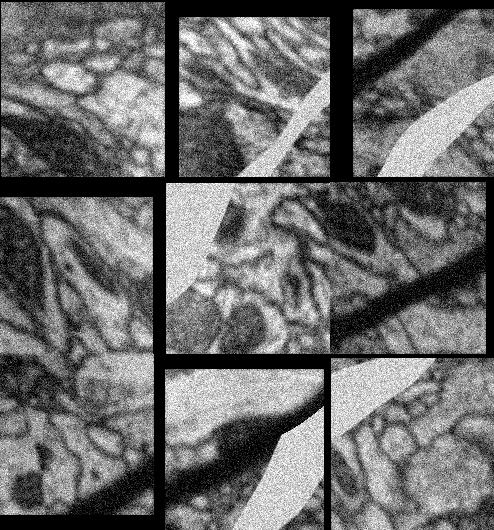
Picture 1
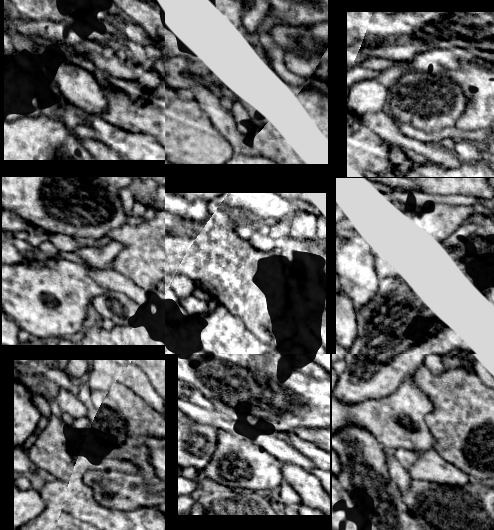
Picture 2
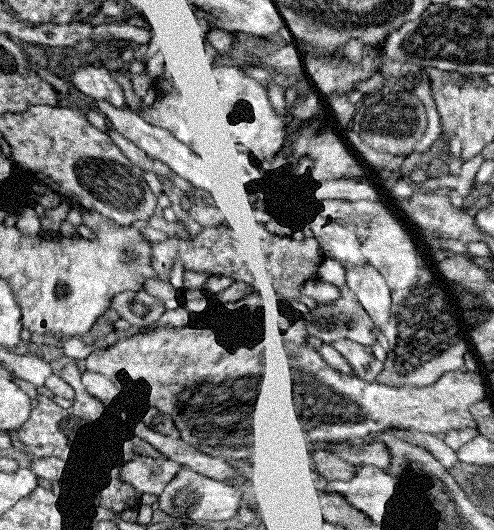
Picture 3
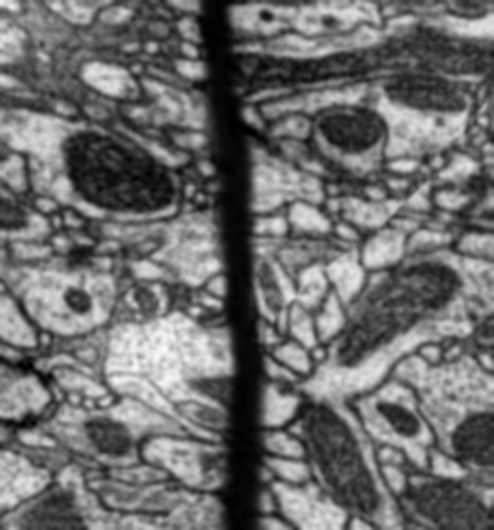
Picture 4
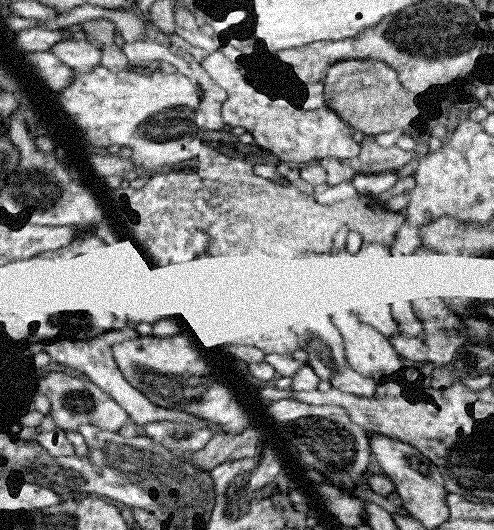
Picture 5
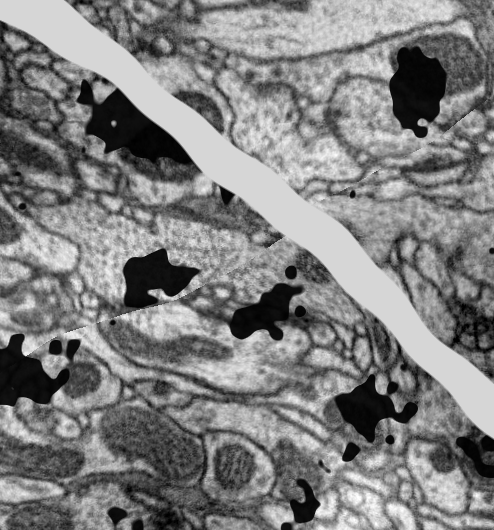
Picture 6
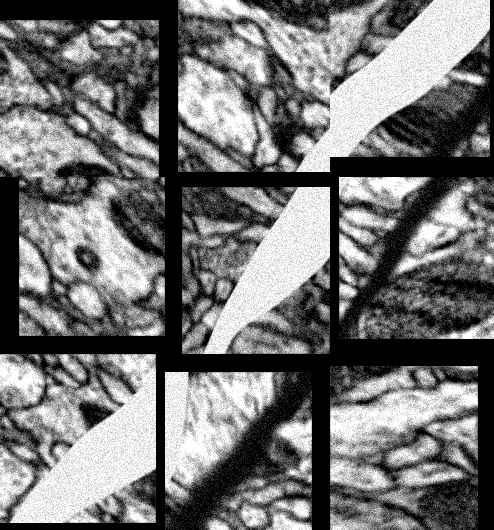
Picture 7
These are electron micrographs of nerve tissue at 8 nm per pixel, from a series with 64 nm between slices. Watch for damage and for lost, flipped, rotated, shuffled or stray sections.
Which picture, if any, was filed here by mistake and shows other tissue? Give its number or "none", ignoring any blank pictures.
none

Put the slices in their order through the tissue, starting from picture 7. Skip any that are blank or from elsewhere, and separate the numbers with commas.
7, 3, 2, 4, 1, 5, 6

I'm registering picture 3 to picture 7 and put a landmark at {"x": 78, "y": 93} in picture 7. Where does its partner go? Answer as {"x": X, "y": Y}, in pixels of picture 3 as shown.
{"x": 91, "y": 90}

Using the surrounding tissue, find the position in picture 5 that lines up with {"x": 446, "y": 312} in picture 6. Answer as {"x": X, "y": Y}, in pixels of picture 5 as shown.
{"x": 394, "y": 355}

